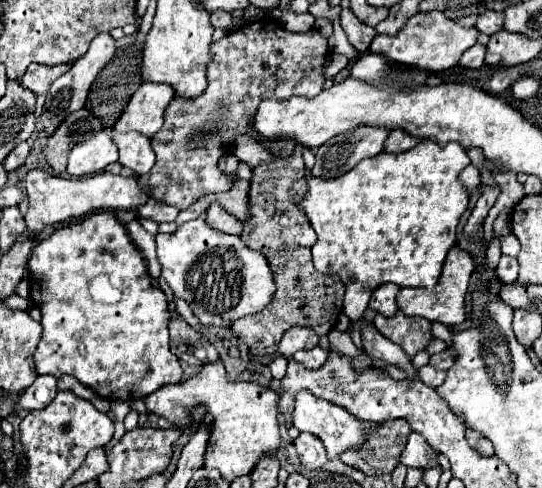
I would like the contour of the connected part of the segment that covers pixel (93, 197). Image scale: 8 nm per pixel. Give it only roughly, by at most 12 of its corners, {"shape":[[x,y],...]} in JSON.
{"shape":[[28,171],[28,235],[94,211],[136,209],[138,175]]}

